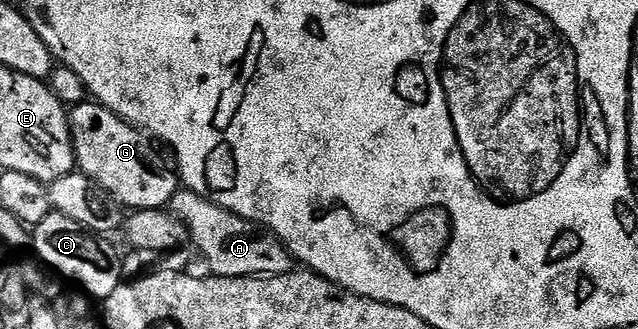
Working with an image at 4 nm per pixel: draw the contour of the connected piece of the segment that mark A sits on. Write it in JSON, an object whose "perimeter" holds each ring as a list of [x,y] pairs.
{"perimeter":[[[180,190],[176,192],[169,205],[170,211],[174,212],[180,220],[186,224],[191,233],[193,244],[201,251],[207,252],[207,256],[216,264],[218,275],[221,276],[280,276],[292,271],[293,257],[287,247],[283,245],[283,240],[276,234],[264,228],[262,224],[254,224],[252,220],[241,218],[233,214],[228,208],[222,208],[205,196],[198,196],[196,192],[190,190]]]}

